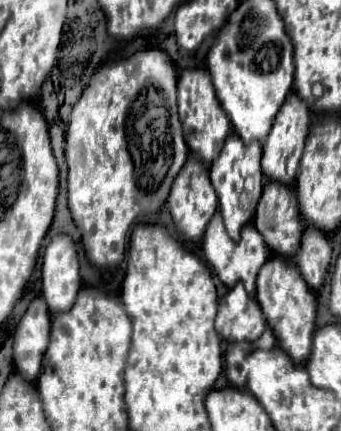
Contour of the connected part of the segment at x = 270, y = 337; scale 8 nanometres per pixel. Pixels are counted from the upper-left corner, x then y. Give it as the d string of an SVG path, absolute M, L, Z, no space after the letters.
M266 326L264 334L254 342L254 348L272 348L274 344L276 344L276 336L274 336L272 328L270 328L270 326Z

